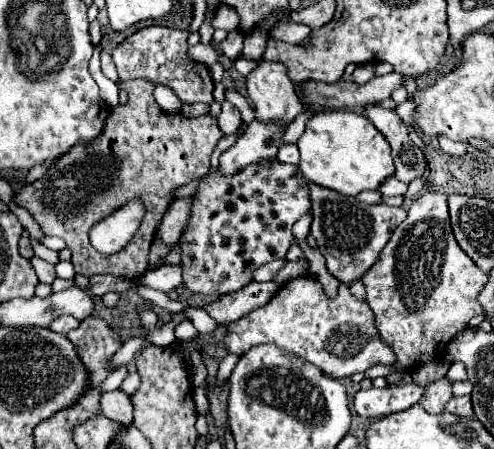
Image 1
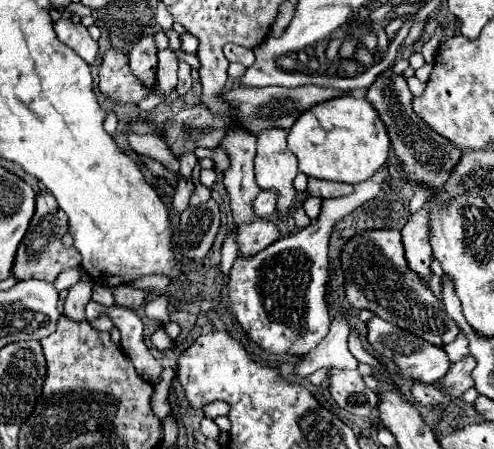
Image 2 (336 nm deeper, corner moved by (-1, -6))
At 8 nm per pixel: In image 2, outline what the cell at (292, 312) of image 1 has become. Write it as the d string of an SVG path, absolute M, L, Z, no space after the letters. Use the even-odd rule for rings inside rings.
M374 317L368 321L368 341L370 345L374 347L374 351L386 359L392 359L398 369L400 369L400 375L408 377L408 379L420 379L424 383L436 383L440 381L446 371L450 369L450 359L446 355L446 351L442 347L436 347L404 329L398 329L396 325L380 319L380 317Z

